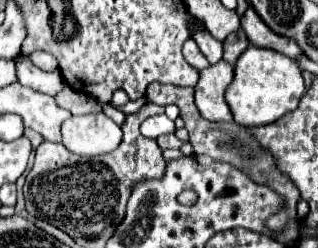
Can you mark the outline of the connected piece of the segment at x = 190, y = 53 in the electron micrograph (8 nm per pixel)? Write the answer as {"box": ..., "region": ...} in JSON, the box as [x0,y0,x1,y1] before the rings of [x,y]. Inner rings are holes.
{"box":[183,39,209,71],"region":[[[189,39],[189,41],[185,43],[185,47],[183,47],[183,57],[185,57],[185,61],[187,61],[191,67],[195,67],[197,71],[209,67],[209,61],[205,59],[205,55],[203,55],[199,49],[195,49],[195,41],[191,41],[191,39]]]}

